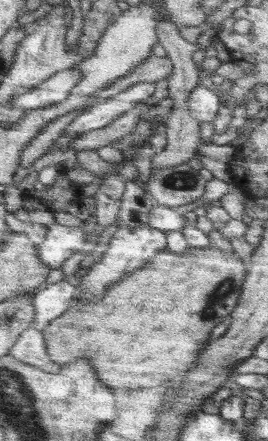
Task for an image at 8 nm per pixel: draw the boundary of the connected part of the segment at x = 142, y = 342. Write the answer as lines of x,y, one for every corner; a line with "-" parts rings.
211,244
203,249
187,248
183,253
163,250
157,253
157,259
151,259
147,263
155,267
143,265
139,271
115,283
115,287
111,287
105,293
103,301
97,305
97,311
95,305
81,303
77,309
71,309
59,319
49,322
42,333
44,343
47,343
46,351
55,363
61,365
87,357
93,363
99,381
113,389
157,387
177,373
187,371
193,365
193,359
197,359
199,349
205,347
213,327
217,327
233,314
248,272
248,262
245,261
234,251
219,252

